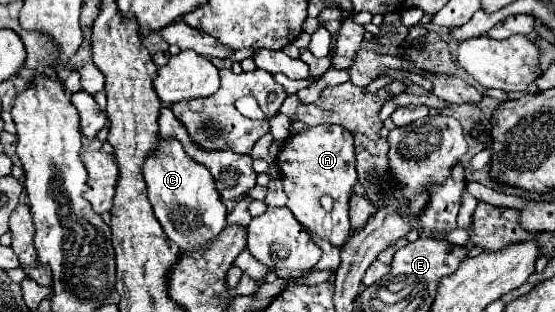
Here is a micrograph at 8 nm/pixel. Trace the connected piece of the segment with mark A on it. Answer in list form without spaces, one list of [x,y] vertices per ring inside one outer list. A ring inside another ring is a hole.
[[[313,126],[299,134],[291,134],[275,158],[279,178],[283,182],[283,192],[287,196],[287,208],[293,216],[317,236],[329,240],[333,246],[341,248],[351,236],[349,224],[349,198],[357,182],[355,172],[355,152],[353,138],[341,126]],[[323,196],[333,198],[333,208],[325,210],[321,206]]]

